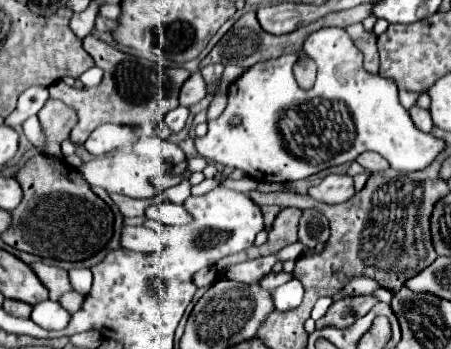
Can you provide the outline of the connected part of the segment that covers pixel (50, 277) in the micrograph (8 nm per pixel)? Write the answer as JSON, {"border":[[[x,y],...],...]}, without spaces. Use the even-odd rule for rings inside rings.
{"border":[[[32,262],[30,268],[36,272],[36,276],[42,280],[42,284],[50,290],[50,300],[58,300],[64,292],[72,290],[66,270],[48,266],[48,264],[40,264],[40,262]]]}

